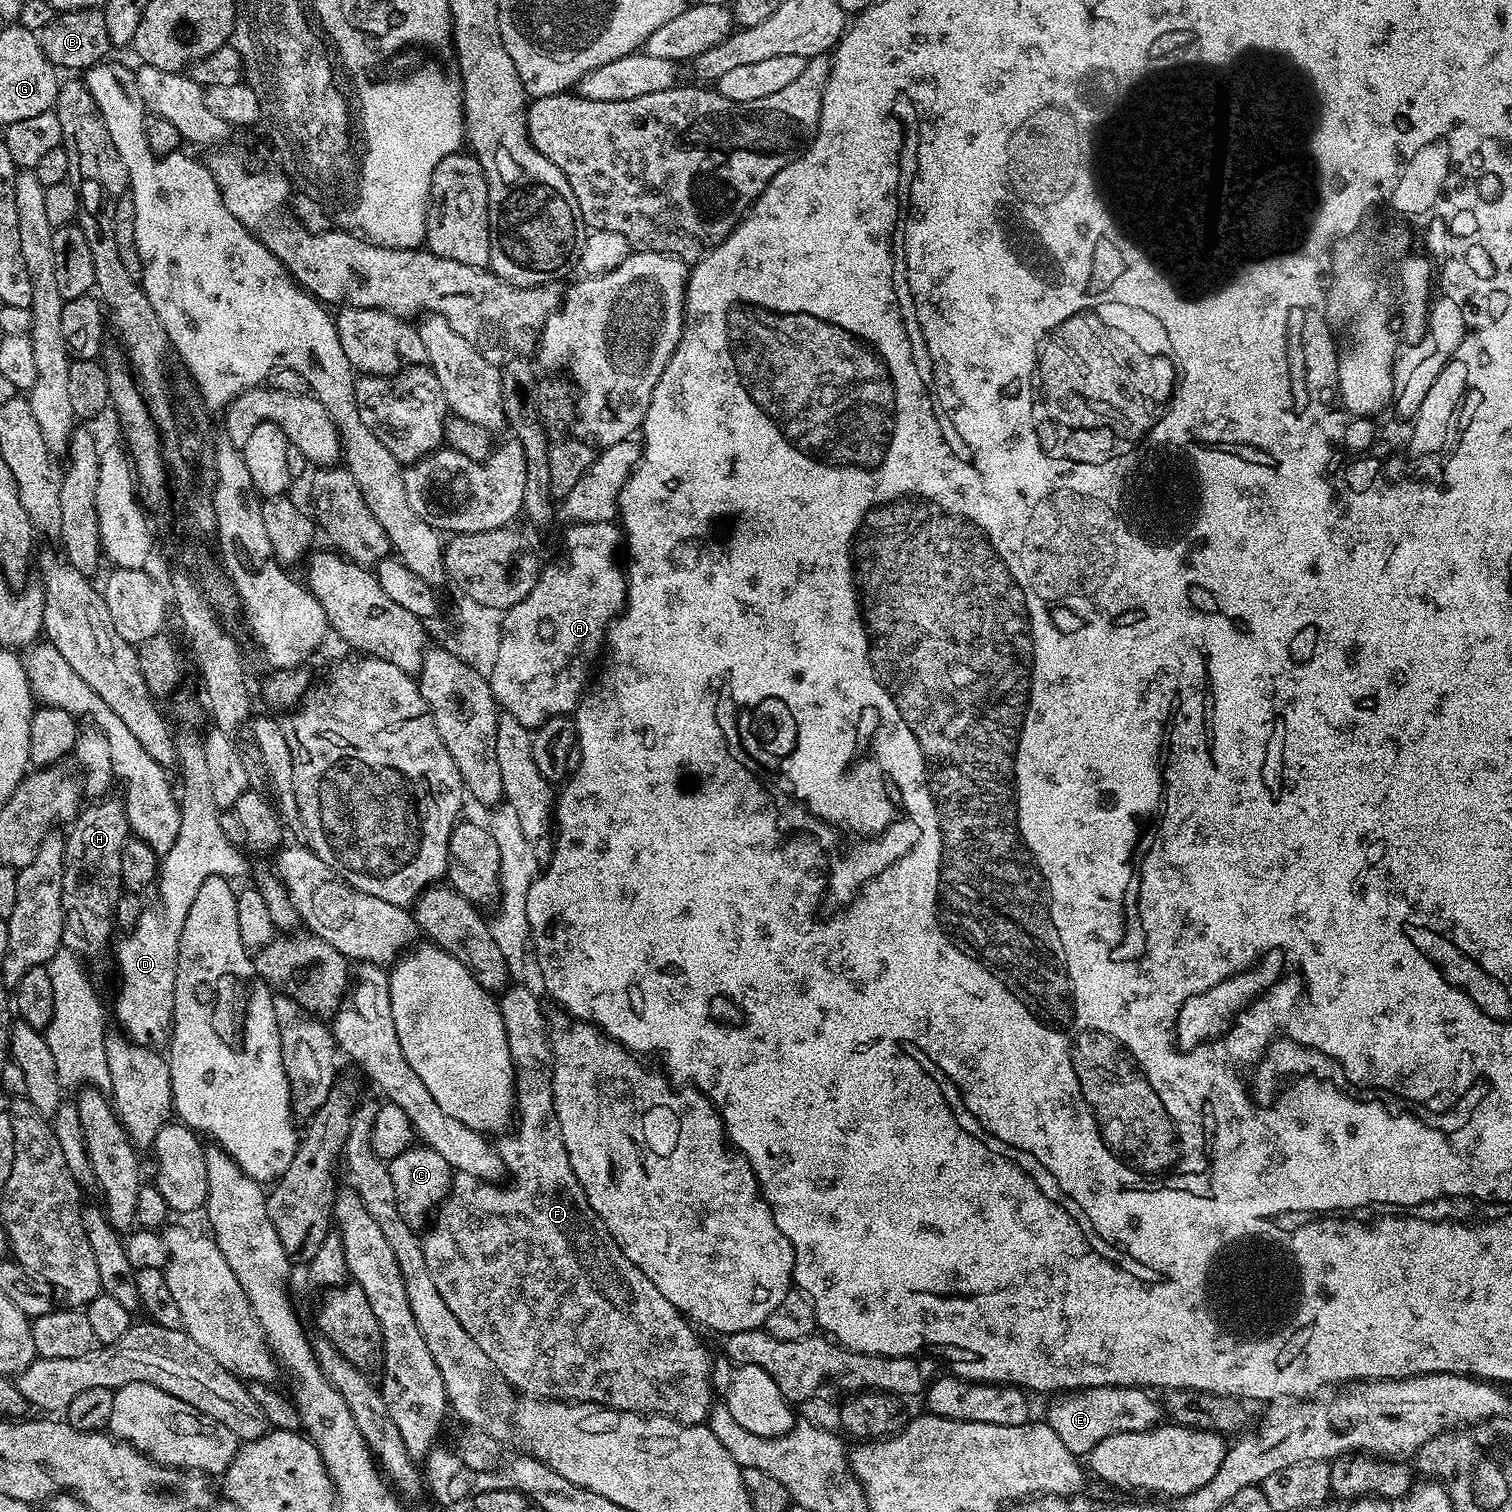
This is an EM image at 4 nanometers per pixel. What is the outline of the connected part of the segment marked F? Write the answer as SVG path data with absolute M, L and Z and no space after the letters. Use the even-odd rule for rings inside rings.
M512 988L504 997L502 995L499 997L498 1003L506 1026L506 1038L510 1042L510 1054L516 1071L516 1110L514 1113L515 1124L517 1123L516 1132L509 1131L501 1135L500 1144L498 1142L498 1151L507 1175L509 1177L512 1175L512 1185L509 1188L499 1188L502 1187L499 1183L479 1180L478 1177L471 1177L470 1174L464 1172L457 1171L453 1175L452 1186L447 1196L435 1209L436 1225L432 1229L429 1227L422 1236L426 1266L430 1269L430 1278L434 1278L434 1287L438 1289L438 1294L442 1294L446 1306L450 1306L454 1318L462 1322L462 1330L466 1330L466 1334L470 1334L470 1338L478 1342L478 1350L482 1350L482 1354L490 1358L493 1366L517 1393L524 1392L520 1394L528 1398L603 1404L606 1408L616 1408L620 1412L659 1414L668 1416L679 1424L704 1424L708 1413L714 1407L713 1357L708 1356L707 1348L696 1337L697 1329L673 1304L666 1302L666 1298L662 1298L662 1293L658 1291L658 1286L654 1286L654 1282L650 1282L650 1278L646 1278L646 1274L642 1274L642 1270L638 1270L634 1262L630 1262L630 1258L622 1254L610 1230L606 1230L602 1218L598 1218L594 1206L590 1206L570 1166L570 1158L562 1142L562 1126L558 1126L558 1118L554 1110L550 1024L544 1021L544 1016L540 1013L540 1004L536 1001L535 994L528 988Z

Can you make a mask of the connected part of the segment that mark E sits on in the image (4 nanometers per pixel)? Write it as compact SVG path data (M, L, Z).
M1139 1386L1127 1388L1085 1388L1071 1394L1060 1394L1048 1408L1046 1423L1062 1438L1066 1450L1070 1450L1077 1458L1087 1457L1098 1442L1110 1438L1110 1434L1123 1432L1141 1432L1147 1428L1155 1428L1162 1420L1162 1404L1159 1399L1152 1400L1153 1393Z

